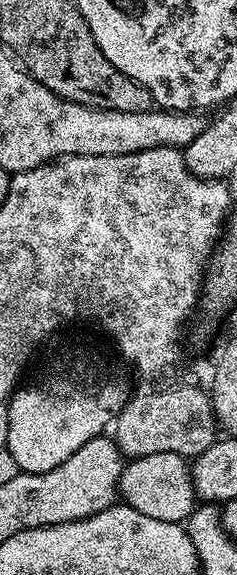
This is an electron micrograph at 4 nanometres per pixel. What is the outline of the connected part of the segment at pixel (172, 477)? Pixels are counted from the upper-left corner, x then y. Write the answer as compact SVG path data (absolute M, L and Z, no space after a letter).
M155 452L152 456L143 456L128 461L121 472L119 498L124 505L143 512L143 516L152 516L155 520L184 523L198 505L197 493L193 491L193 472L190 463L175 452Z

